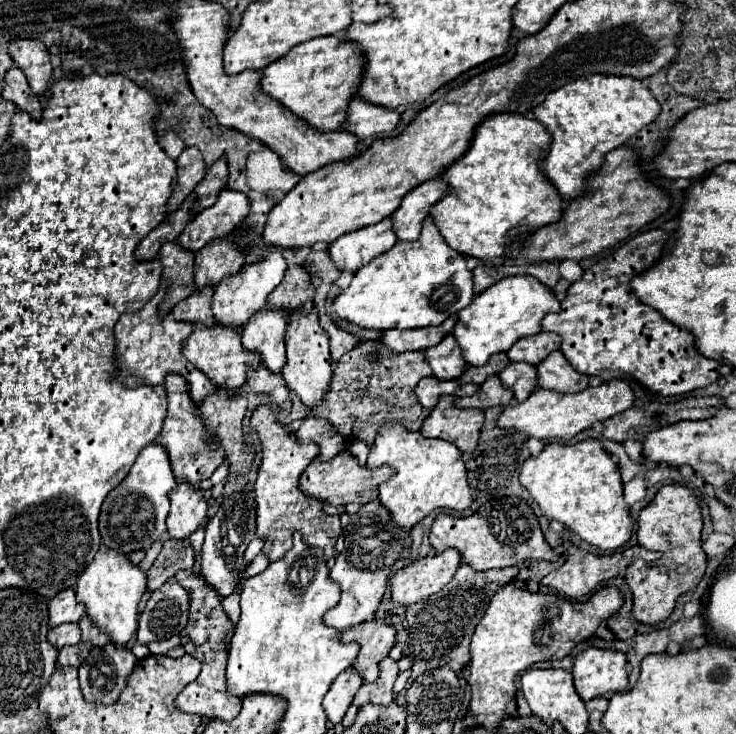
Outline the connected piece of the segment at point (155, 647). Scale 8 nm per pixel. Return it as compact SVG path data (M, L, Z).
M179 635L175 639L169 639L169 641L153 641L147 647L149 647L149 651L153 655L167 655L167 651L173 649L173 647L177 647L177 645L181 645L181 637Z

